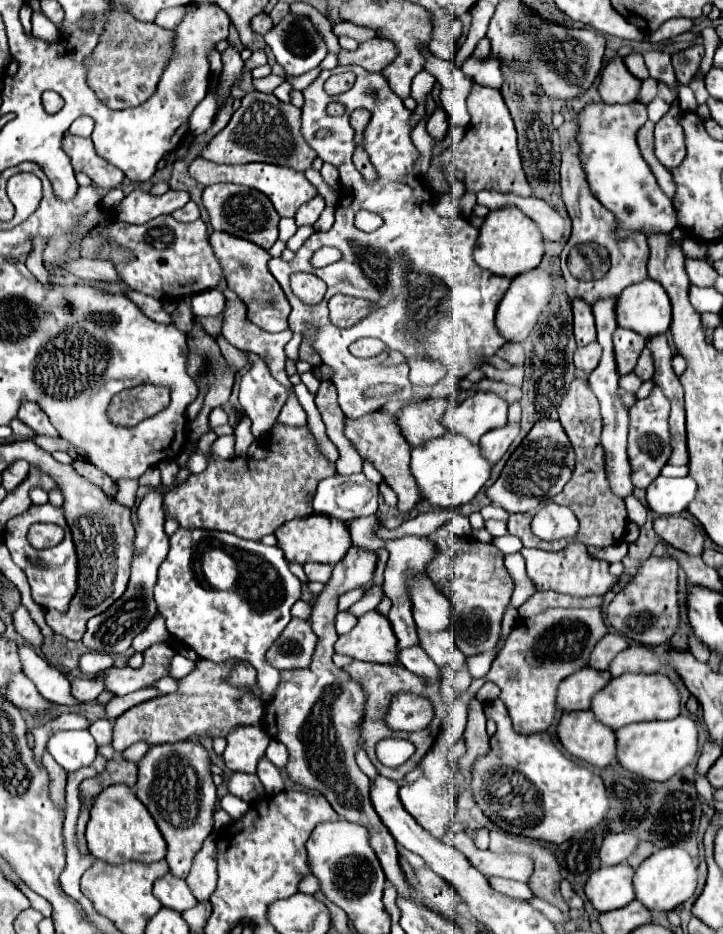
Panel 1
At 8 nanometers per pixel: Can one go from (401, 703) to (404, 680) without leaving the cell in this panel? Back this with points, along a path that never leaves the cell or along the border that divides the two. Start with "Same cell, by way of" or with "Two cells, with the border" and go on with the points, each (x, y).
Two cells, with the border (430, 700), (427, 696), (415, 695), (409, 691), (401, 691), (392, 698), (384, 718)

